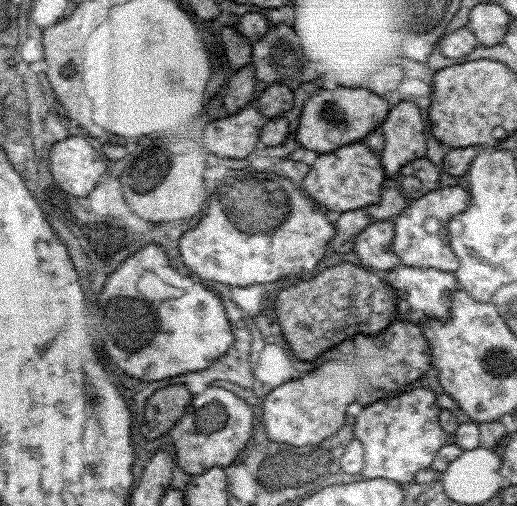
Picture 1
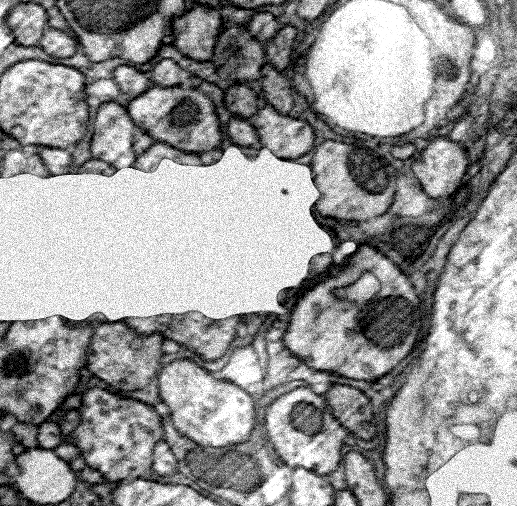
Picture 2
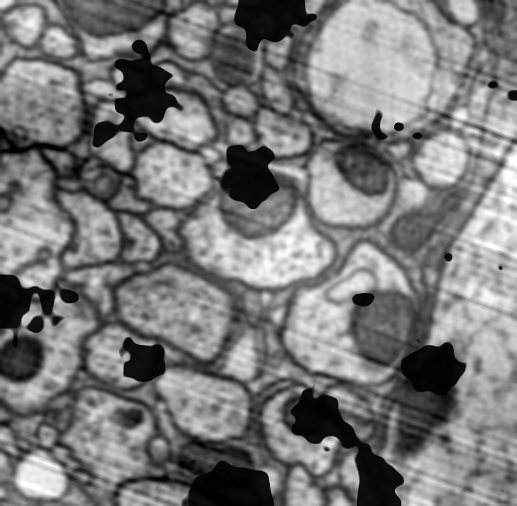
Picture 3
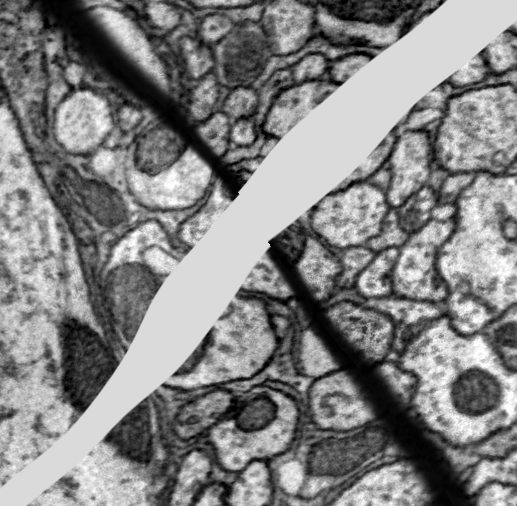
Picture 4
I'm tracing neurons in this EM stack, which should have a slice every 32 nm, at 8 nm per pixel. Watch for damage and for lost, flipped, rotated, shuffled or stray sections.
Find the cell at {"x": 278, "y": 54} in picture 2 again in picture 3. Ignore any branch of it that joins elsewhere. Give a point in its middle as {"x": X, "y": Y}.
{"x": 278, "y": 49}

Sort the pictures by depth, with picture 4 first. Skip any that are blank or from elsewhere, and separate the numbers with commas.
4, 3, 1, 2

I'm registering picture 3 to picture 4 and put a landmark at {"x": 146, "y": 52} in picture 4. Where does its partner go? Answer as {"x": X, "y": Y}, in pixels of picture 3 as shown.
{"x": 322, "y": 40}

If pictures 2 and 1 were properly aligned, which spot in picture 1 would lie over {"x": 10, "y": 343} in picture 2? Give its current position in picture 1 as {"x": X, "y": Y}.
{"x": 506, "y": 343}

